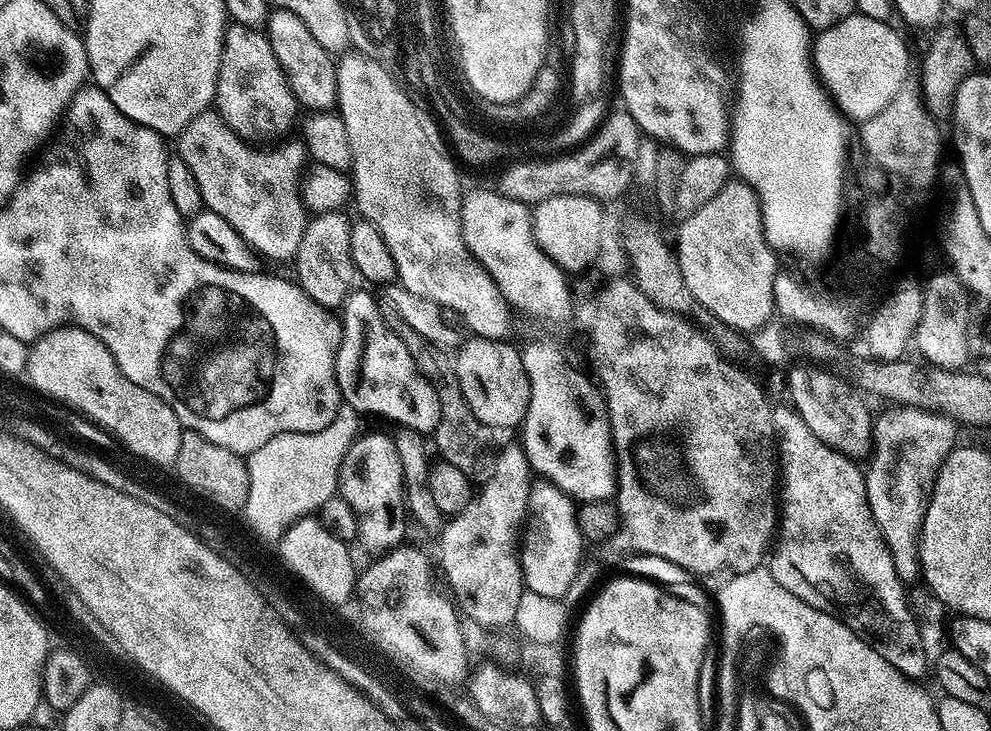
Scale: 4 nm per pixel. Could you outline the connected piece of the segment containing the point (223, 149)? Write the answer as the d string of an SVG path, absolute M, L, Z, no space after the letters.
M215 110L194 118L178 137L179 158L198 181L205 209L222 214L265 261L295 261L310 219L300 197L300 178L310 157L303 139L292 139L283 141L284 148L259 152L259 147L236 133Z

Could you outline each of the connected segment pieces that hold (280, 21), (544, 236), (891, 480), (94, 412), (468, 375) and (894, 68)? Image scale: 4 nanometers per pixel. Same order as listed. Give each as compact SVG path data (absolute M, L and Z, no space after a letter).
M277 8L269 11L266 35L274 50L274 58L278 58L278 66L288 79L290 90L296 95L297 105L308 110L332 110L336 102L336 60L333 53L327 52L310 30L306 30L306 22L298 18L298 14L290 14L290 10Z
M562 194L538 202L532 208L532 229L542 250L565 273L584 272L600 256L604 244L605 205L592 196Z
M888 406L881 416L875 417L872 426L872 450L867 457L866 471L864 472L864 481L866 482L866 498L868 499L868 505L870 506L870 514L874 514L874 522L878 526L878 530L882 534L882 538L886 542L886 546L890 550L890 558L894 562L894 570L896 571L897 578L905 586L911 586L915 580L921 579L920 574L920 531L922 530L922 522L924 521L924 515L928 509L928 498L932 494L932 487L936 481L936 475L938 470L942 466L942 462L946 462L946 458L952 453L953 448L957 447L956 443L952 440L952 424L944 424L944 420L939 420L939 417L923 417L923 413L909 413L905 408L898 406Z
M71 326L56 328L41 336L30 349L26 379L38 391L53 396L54 401L61 404L71 402L80 411L81 417L104 420L105 426L113 428L114 434L119 434L122 442L130 445L130 450L144 452L145 458L163 461L164 467L175 465L178 446L182 442L182 429L174 410L170 410L170 406L166 406L166 402L162 402L162 398L158 398L150 390L134 386L134 382L130 382L130 378L122 374L118 362L114 362L114 354L110 354L108 347L98 338L94 338L94 334Z
M472 336L468 341L465 339L454 352L454 371L458 386L470 410L474 410L474 418L493 430L519 429L530 402L530 381L520 357L520 348L508 343L512 342L507 339L491 340Z
M853 14L834 26L817 31L811 41L812 67L837 109L849 121L874 118L909 79L908 48L892 26L883 20Z

